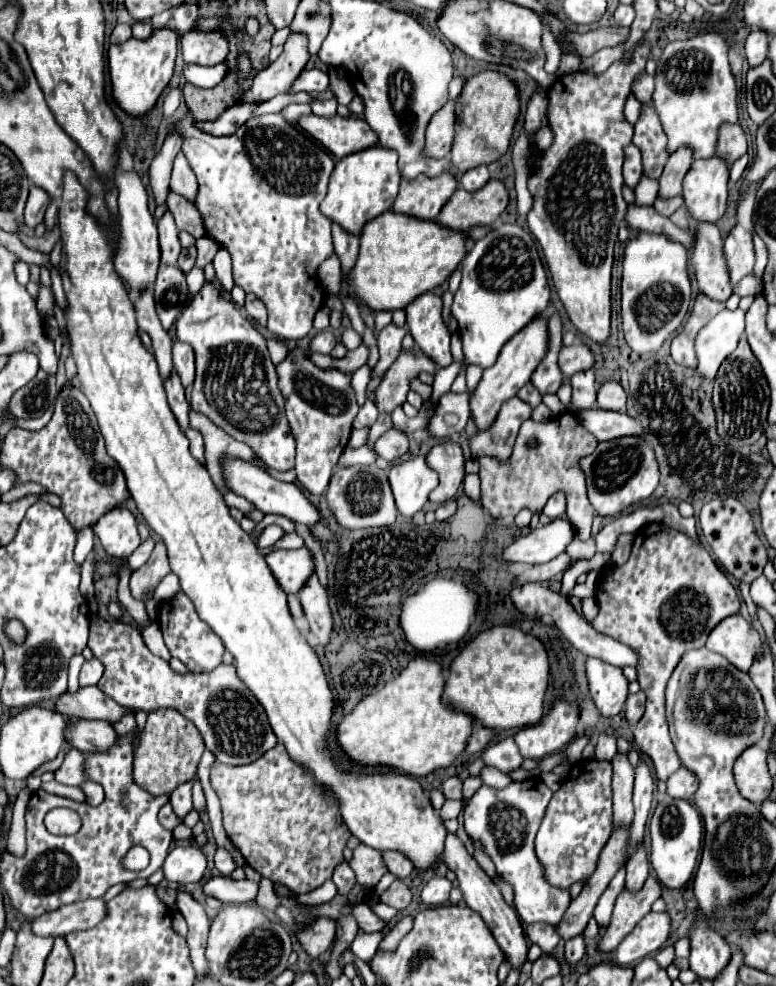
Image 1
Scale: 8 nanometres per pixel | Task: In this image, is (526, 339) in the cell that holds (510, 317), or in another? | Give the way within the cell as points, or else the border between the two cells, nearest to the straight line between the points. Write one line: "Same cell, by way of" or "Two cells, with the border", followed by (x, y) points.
Two cells, with the border (484, 369), (490, 368), (495, 364), (503, 346), (511, 338), (514, 338), (515, 334), (524, 330), (525, 326), (530, 324), (537, 316), (547, 314)

